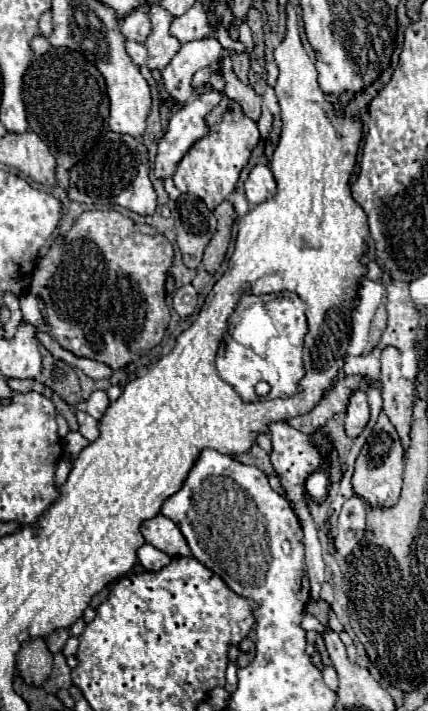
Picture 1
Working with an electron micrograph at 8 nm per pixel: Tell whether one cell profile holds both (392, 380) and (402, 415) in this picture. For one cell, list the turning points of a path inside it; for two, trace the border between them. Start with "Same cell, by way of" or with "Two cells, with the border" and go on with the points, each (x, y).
Same cell, by way of (401, 409)

